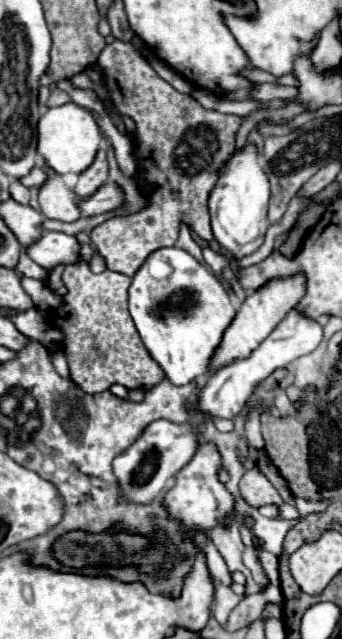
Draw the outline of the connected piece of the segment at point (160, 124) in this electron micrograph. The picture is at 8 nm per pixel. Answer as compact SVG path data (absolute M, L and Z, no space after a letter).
M113 41L107 45L97 61L101 67L103 83L109 91L109 97L115 109L121 115L129 115L137 125L137 146L135 154L144 172L145 183L155 183L155 189L149 193L151 205L137 215L127 217L113 217L91 231L93 245L105 257L107 267L111 271L121 271L125 275L135 275L135 271L143 265L143 261L161 247L173 247L177 241L177 227L179 223L187 223L201 239L211 241L213 233L209 227L209 213L207 213L207 199L211 189L219 179L221 165L225 165L235 151L235 133L241 125L241 117L237 115L223 115L219 111L209 111L193 97L179 93L167 81L163 81L153 67L139 55L139 51L131 43Z

